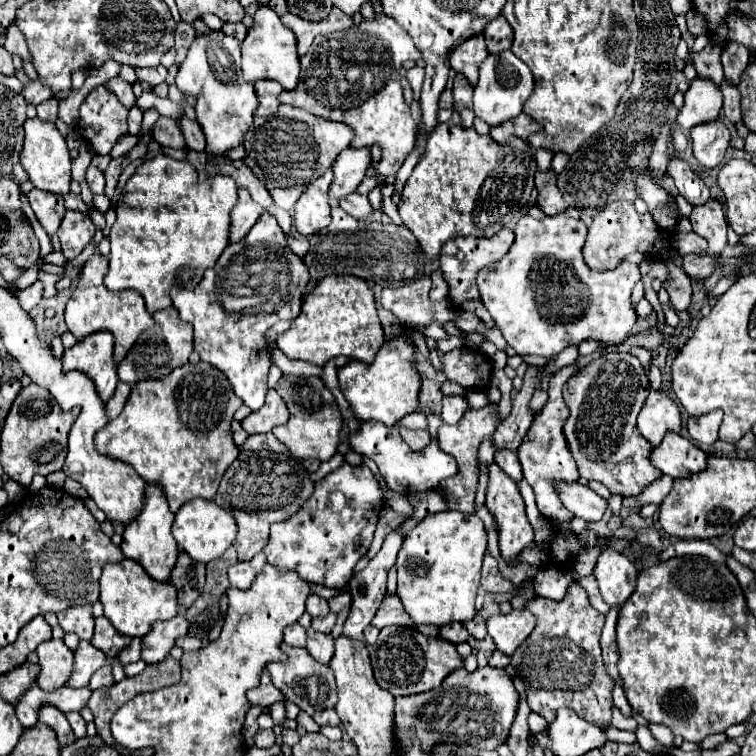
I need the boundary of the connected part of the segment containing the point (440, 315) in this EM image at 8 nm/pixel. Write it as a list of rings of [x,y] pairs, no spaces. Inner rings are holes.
[[[424,275],[412,285],[404,285],[398,289],[386,287],[382,291],[380,303],[404,323],[426,327],[432,319],[436,319],[440,325],[444,325],[454,317],[454,309],[450,307],[450,301],[430,301],[428,289],[430,277]]]

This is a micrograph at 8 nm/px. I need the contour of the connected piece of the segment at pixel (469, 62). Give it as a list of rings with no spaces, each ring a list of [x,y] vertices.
[[[478,33],[470,37],[470,41],[460,43],[452,53],[450,53],[450,67],[456,73],[462,73],[472,85],[478,81],[478,67],[486,59],[488,49],[484,43],[484,35]]]

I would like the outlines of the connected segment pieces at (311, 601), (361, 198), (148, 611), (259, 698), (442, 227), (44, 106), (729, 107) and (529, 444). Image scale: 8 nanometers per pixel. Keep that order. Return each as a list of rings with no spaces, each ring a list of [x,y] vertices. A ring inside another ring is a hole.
[[[310,595],[306,599],[306,611],[312,615],[312,617],[326,617],[328,615],[328,601],[320,595]]]
[[[352,193],[350,197],[344,197],[340,199],[340,207],[354,219],[358,221],[366,221],[366,219],[372,219],[372,205],[368,201],[366,195],[360,195],[360,193]]]
[[[122,559],[120,563],[104,565],[100,577],[100,603],[104,605],[104,617],[118,629],[118,633],[144,637],[154,621],[178,615],[178,589],[170,581],[154,581],[136,561]]]
[[[266,671],[262,673],[260,685],[254,687],[254,689],[250,689],[250,691],[246,693],[246,697],[248,697],[248,701],[250,701],[252,705],[260,705],[260,707],[270,707],[270,705],[274,705],[274,703],[284,701],[282,691],[272,685],[270,675],[268,675]]]
[[[458,111],[452,113],[448,123],[438,123],[438,127],[434,129],[434,133],[426,143],[426,149],[418,165],[414,167],[410,179],[406,181],[398,203],[398,211],[404,225],[414,233],[424,253],[430,259],[436,259],[442,245],[448,239],[466,235],[490,237],[498,233],[502,227],[512,229],[514,223],[528,211],[536,173],[534,153],[536,151],[520,137],[512,137],[506,145],[498,145],[490,135],[478,135],[474,127],[462,129]]]
[[[52,97],[52,99],[44,101],[44,103],[40,103],[36,107],[36,111],[38,111],[40,119],[44,119],[44,121],[56,121],[56,117],[58,117],[58,99]]]
[[[722,81],[722,95],[724,95],[724,115],[730,123],[738,125],[740,119],[740,91],[736,87],[730,87],[726,81]]]
[[[576,363],[568,365],[568,367],[562,367],[560,371],[556,371],[552,377],[550,377],[550,387],[548,387],[548,403],[544,405],[544,409],[534,417],[532,421],[532,427],[530,431],[526,433],[522,445],[518,447],[518,457],[520,457],[520,463],[522,463],[522,471],[524,471],[524,479],[530,483],[530,487],[534,489],[534,495],[536,495],[536,505],[540,509],[540,513],[552,521],[554,525],[560,525],[564,527],[570,519],[572,519],[572,513],[560,503],[556,491],[554,491],[554,485],[552,481],[554,479],[560,479],[560,481],[576,481],[578,479],[578,469],[576,469],[576,463],[574,463],[574,457],[572,453],[568,451],[568,445],[566,445],[566,439],[564,439],[564,433],[562,433],[562,425],[568,417],[568,407],[562,399],[562,387],[564,383],[574,375],[578,373],[578,367]]]

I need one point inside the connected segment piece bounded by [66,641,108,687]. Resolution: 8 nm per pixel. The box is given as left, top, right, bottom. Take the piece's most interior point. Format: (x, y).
(88, 660)

